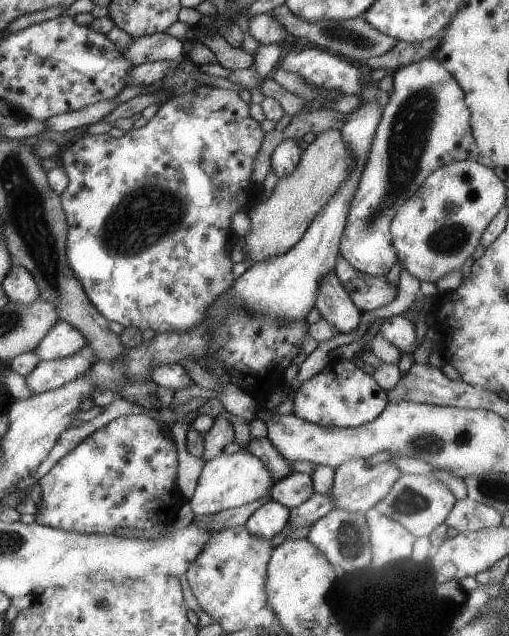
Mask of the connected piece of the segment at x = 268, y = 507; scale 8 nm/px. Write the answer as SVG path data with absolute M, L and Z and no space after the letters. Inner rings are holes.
M274 500L259 505L244 525L251 535L261 539L271 539L287 524L289 510Z

